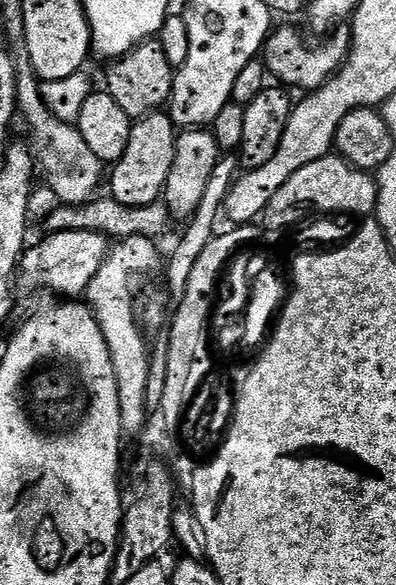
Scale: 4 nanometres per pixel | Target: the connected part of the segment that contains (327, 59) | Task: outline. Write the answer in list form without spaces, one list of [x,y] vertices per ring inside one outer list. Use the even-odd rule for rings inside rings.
[[[346,24],[336,26],[323,39],[324,44],[310,46],[301,32],[288,26],[275,29],[265,41],[262,49],[262,62],[265,71],[278,79],[281,85],[300,86],[304,92],[316,91],[325,81],[332,78],[344,64],[352,45],[351,27]],[[325,41],[325,42],[324,42]]]

